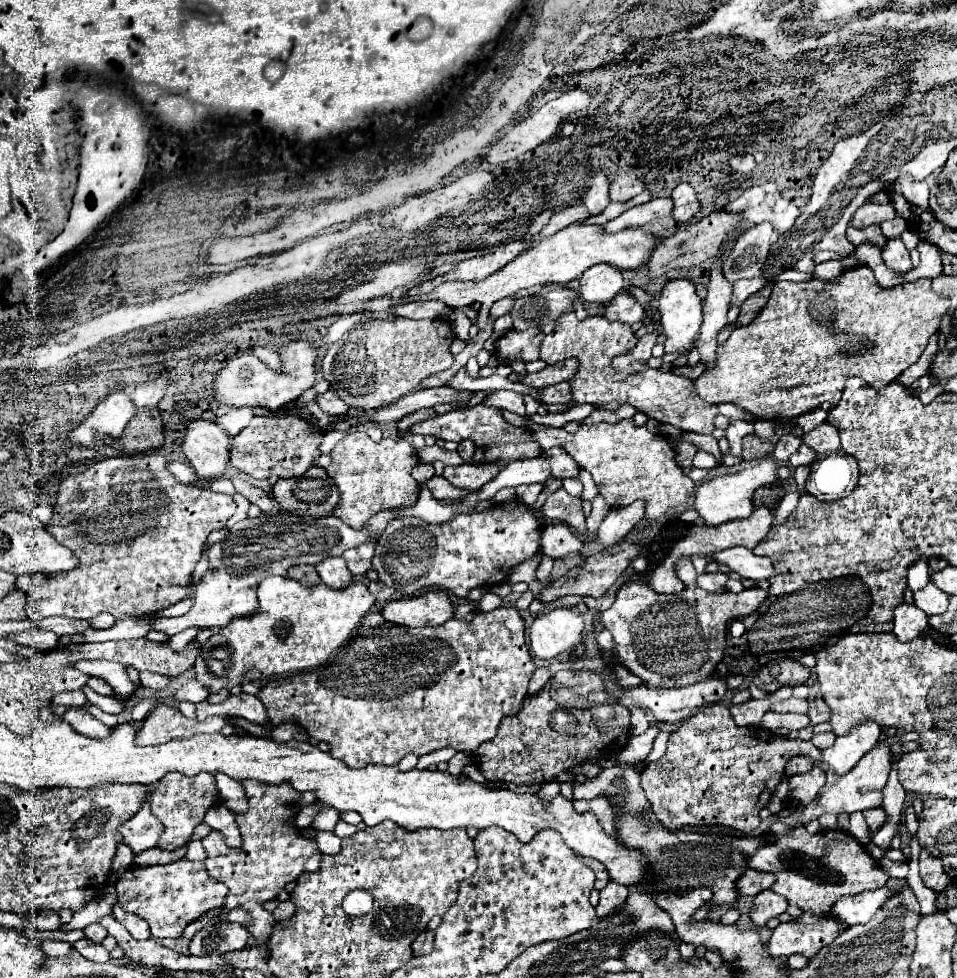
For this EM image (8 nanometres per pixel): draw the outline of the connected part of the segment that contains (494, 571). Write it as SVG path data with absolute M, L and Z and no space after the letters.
M522 501L496 505L482 513L460 513L446 525L424 525L424 521L392 519L382 533L372 557L378 581L404 597L422 595L430 589L452 591L468 597L474 587L502 583L510 569L522 561L544 557L540 521L524 509Z

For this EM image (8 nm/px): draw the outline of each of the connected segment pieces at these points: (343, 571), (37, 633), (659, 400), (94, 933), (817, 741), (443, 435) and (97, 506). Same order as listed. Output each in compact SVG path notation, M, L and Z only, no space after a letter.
M332 557L332 561L324 561L324 565L316 567L322 583L332 589L346 589L352 583L352 573L346 567L342 557Z
M30 629L18 635L8 635L8 639L18 641L20 645L28 645L38 651L50 651L58 645L58 635L52 631L44 631L44 629Z
M564 313L558 319L554 331L544 337L540 347L540 359L544 359L548 365L570 357L576 357L580 361L578 373L570 381L574 401L578 403L590 403L604 409L616 409L622 403L630 403L638 411L646 413L650 419L656 419L660 423L670 423L682 431L712 435L716 407L698 397L690 379L678 377L670 371L650 369L644 363L634 363L624 373L612 371L612 357L632 349L636 341L638 339L626 323L608 321L604 315L588 315L584 321L580 321L574 313Z
M90 923L90 925L84 927L82 931L84 931L84 935L86 935L88 939L92 939L92 941L96 941L96 943L100 943L100 941L108 935L106 929L104 929L100 923Z
M816 733L816 735L812 737L812 743L822 751L822 749L832 747L832 745L834 745L834 739L836 739L834 733Z
M478 403L474 407L466 407L466 409L452 409L444 415L438 415L434 419L416 423L410 427L410 433L420 433L420 435L434 435L436 439L444 439L444 441L454 441L454 443L462 443L466 439L474 441L474 445L478 449L484 451L486 463L490 465L506 465L510 461L516 459L530 459L542 453L542 447L538 445L538 441L534 439L534 433L524 429L524 427L514 427L510 425L500 409L496 407L488 407L484 403Z
M162 455L110 457L94 463L84 473L68 475L60 483L54 515L46 529L60 545L74 551L80 565L68 573L54 575L46 585L34 587L26 593L28 619L42 621L46 617L74 617L90 621L104 611L114 617L162 611L186 597L184 587L190 583L190 575L200 559L206 537L210 531L222 529L234 511L236 503L230 495L214 493L208 487L178 483L166 469L166 459Z

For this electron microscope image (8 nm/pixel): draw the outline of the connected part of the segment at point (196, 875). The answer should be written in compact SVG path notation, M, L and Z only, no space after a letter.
M186 859L168 863L168 865L150 865L150 867L130 867L116 881L118 903L126 913L134 913L148 921L152 937L172 937L178 939L182 929L198 919L208 909L224 905L228 889L208 877L202 863L192 863Z

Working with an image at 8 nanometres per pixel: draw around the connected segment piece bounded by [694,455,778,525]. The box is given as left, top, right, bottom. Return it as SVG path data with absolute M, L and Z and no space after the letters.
M766 455L762 461L758 461L756 465L748 465L736 473L730 475L718 475L712 477L708 481L704 481L698 489L696 489L696 499L694 499L694 507L700 513L700 517L704 517L704 521L708 525L720 525L726 523L728 519L738 519L738 517L748 517L752 513L752 495L758 487L762 485L770 485L776 483L778 479L778 467L776 467L776 459L772 455Z

